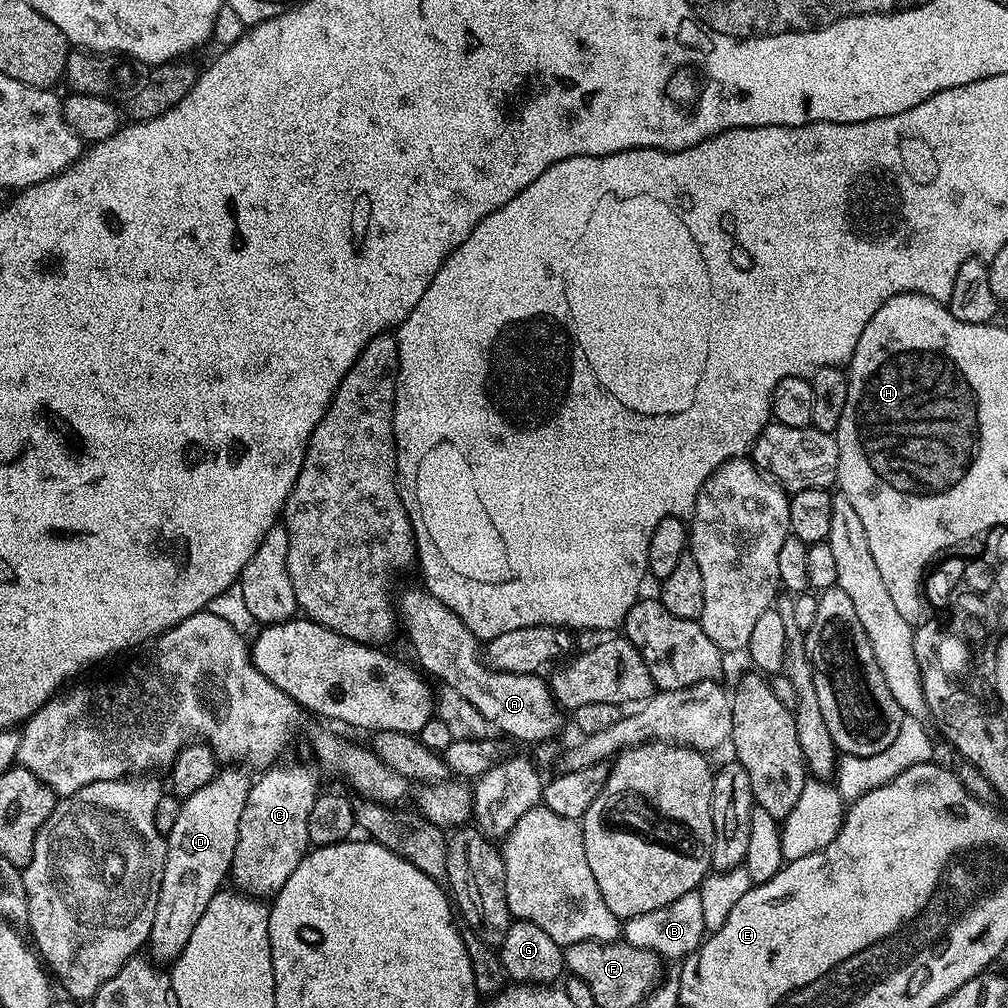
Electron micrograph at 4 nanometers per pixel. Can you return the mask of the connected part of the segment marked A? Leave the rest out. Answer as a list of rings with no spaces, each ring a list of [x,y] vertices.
[[[427,591],[421,592],[420,594],[408,592],[402,600],[403,606],[408,608],[402,620],[403,623],[405,620],[406,623],[413,624],[410,628],[414,636],[412,648],[420,659],[419,667],[426,668],[434,675],[447,680],[450,683],[447,685],[453,686],[457,695],[466,698],[466,702],[470,702],[470,706],[474,706],[478,714],[485,716],[493,729],[501,728],[502,731],[518,740],[529,740],[532,746],[551,741],[553,739],[551,736],[558,735],[560,727],[564,724],[564,716],[560,713],[563,711],[561,705],[557,704],[555,696],[552,695],[551,687],[541,677],[542,675],[501,672],[489,666],[482,659],[481,649],[480,652],[476,649],[478,637],[439,598]]]

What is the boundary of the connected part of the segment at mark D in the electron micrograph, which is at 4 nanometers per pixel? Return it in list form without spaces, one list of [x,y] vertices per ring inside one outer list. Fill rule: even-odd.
[[[228,766],[224,773],[215,775],[208,784],[202,786],[201,789],[198,789],[196,793],[192,794],[189,797],[186,797],[182,800],[180,804],[180,813],[178,818],[174,821],[171,821],[170,827],[172,829],[168,832],[168,849],[164,852],[164,865],[159,865],[158,868],[158,883],[154,888],[154,903],[152,906],[152,911],[150,913],[151,926],[148,934],[147,947],[150,949],[152,947],[151,959],[156,962],[164,962],[160,960],[168,960],[167,962],[175,961],[176,957],[183,952],[184,947],[187,944],[190,944],[190,934],[194,934],[194,926],[198,926],[198,918],[202,918],[202,914],[206,914],[206,906],[210,906],[210,902],[217,894],[218,889],[221,887],[220,882],[225,880],[226,875],[230,870],[230,857],[233,854],[234,846],[237,842],[238,834],[238,822],[242,818],[242,810],[246,806],[246,798],[248,797],[248,790],[250,787],[250,780],[247,780],[240,772],[235,772],[235,767]]]

